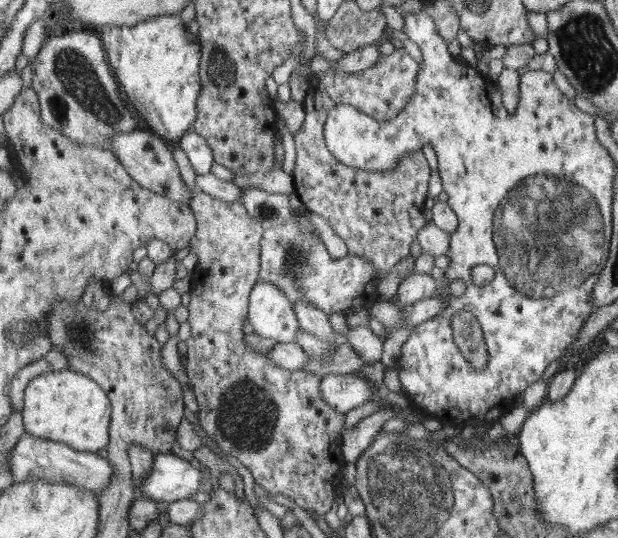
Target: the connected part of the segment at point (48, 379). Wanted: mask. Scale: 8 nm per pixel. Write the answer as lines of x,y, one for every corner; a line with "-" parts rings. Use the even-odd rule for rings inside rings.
50,372
30,379
24,392
22,416
28,434
69,444
77,451
97,452
111,439
111,401
94,379
80,372

